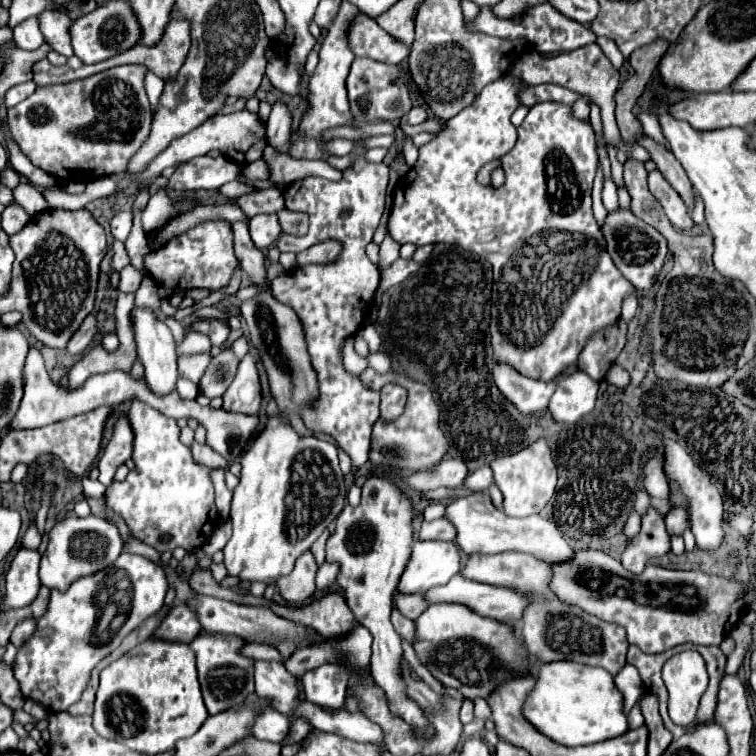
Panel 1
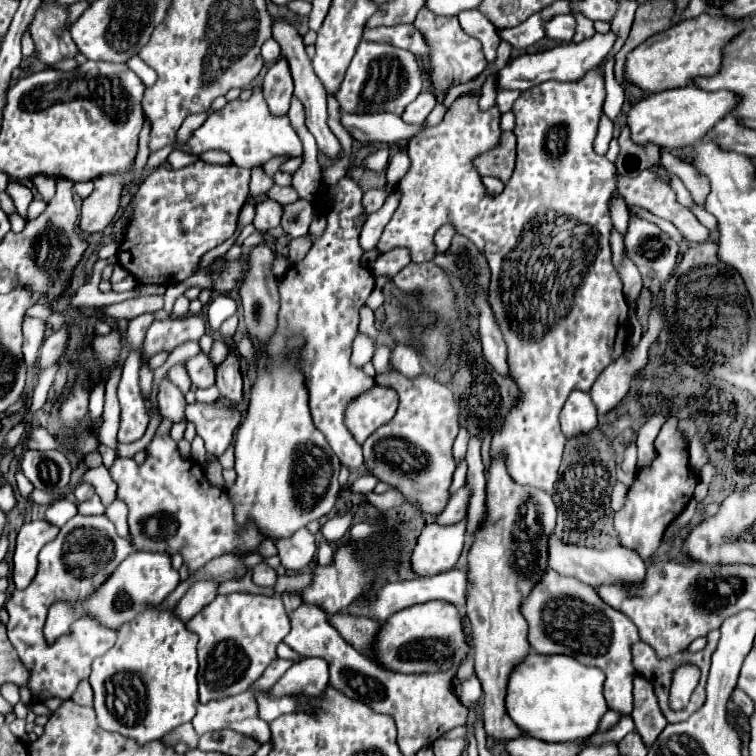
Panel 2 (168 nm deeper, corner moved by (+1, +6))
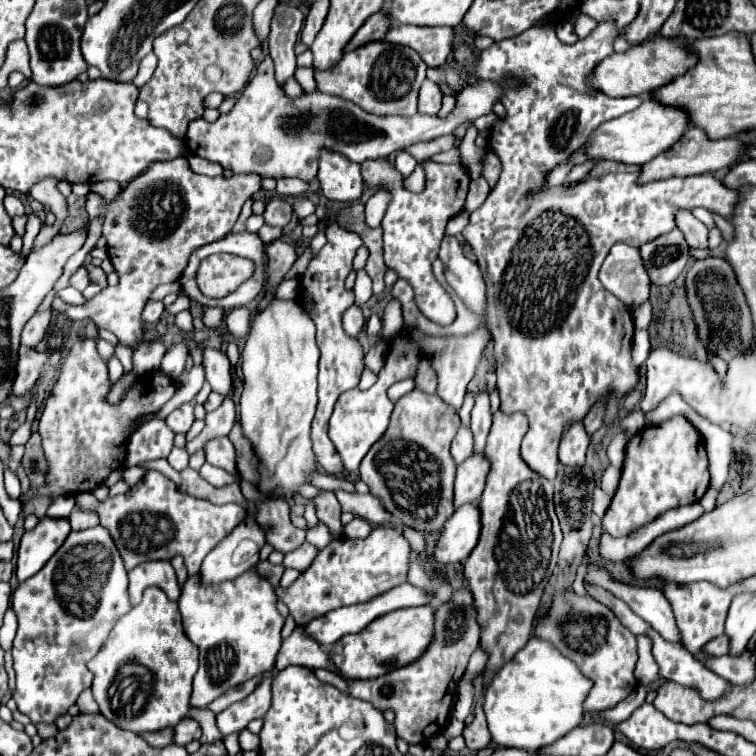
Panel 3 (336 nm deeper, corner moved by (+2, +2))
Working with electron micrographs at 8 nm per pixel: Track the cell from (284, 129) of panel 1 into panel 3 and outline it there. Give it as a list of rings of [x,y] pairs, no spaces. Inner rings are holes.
[[[279,2],[271,20],[269,32],[269,54],[275,62],[275,78],[283,86],[287,78],[295,74],[295,52],[293,46],[299,40],[303,26],[303,12],[293,2]]]

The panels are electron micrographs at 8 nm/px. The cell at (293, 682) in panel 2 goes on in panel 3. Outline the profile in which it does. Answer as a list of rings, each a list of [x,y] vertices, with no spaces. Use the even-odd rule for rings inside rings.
[[[265,678],[255,688],[255,692],[251,692],[245,700],[231,704],[223,712],[219,712],[215,716],[215,724],[223,736],[245,730],[251,720],[265,716],[265,712],[269,710],[269,704],[271,704],[271,678]]]

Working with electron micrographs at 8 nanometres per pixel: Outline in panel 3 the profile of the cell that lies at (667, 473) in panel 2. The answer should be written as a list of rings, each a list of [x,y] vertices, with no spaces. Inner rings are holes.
[[[675,416],[659,426],[641,428],[625,446],[625,462],[617,494],[603,516],[605,530],[613,536],[627,536],[635,528],[649,524],[669,508],[697,502],[709,488],[709,468],[703,436],[693,424]]]

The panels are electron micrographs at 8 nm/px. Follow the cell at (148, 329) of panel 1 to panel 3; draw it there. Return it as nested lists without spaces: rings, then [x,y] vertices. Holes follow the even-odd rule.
[[[183,404],[179,406],[177,410],[173,410],[167,418],[165,418],[167,426],[175,432],[175,434],[187,434],[191,424],[195,422],[195,416],[193,416],[193,404]]]

